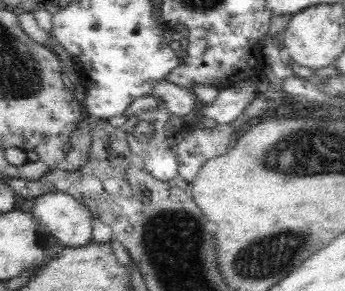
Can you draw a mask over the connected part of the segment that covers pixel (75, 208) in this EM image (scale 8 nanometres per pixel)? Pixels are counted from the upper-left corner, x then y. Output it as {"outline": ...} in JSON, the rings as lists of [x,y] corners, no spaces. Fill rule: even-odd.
{"outline":[[[66,192],[40,195],[30,214],[62,248],[83,247],[91,242],[92,214]]]}

